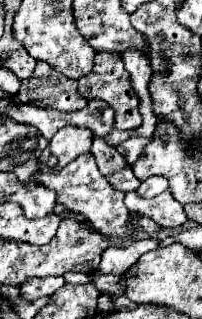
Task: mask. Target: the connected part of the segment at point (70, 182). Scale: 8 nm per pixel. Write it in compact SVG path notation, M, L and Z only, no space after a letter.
M92 153L80 155L78 159L74 159L70 165L66 165L58 173L38 171L34 175L34 179L40 185L56 191L56 203L64 205L68 211L74 211L74 213L82 215L84 219L88 219L98 233L112 237L112 241L128 241L134 237L134 223L130 223L130 213L124 205L124 193L110 189L110 183L98 171Z

